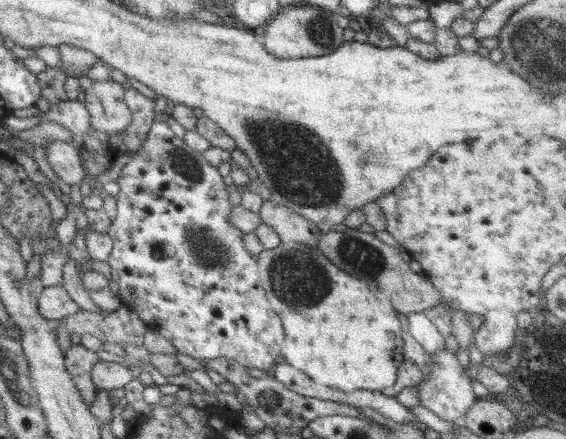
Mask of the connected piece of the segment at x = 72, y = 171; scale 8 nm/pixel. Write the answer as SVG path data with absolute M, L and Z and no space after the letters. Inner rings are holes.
M50 140L45 148L47 148L47 160L51 168L64 182L75 186L83 184L86 168L74 143Z

